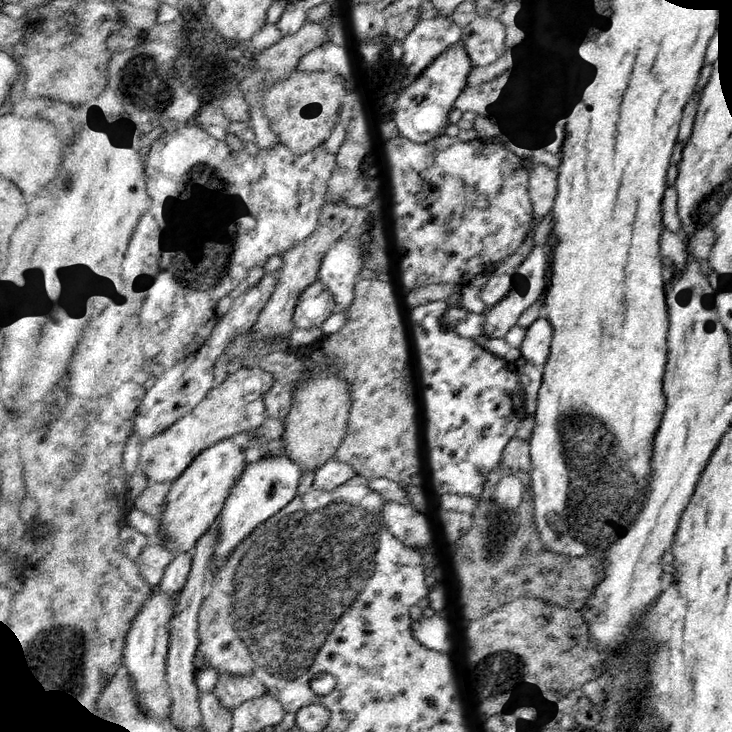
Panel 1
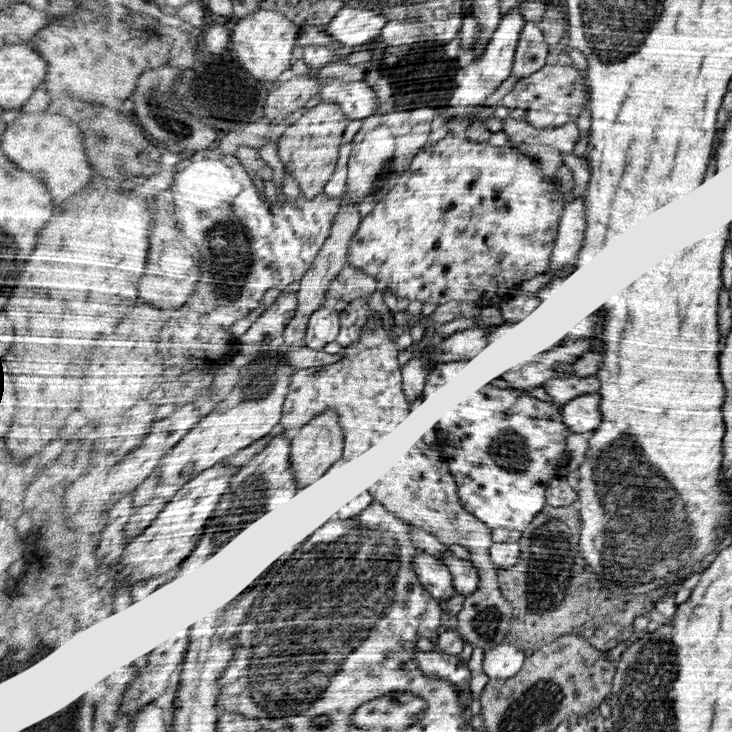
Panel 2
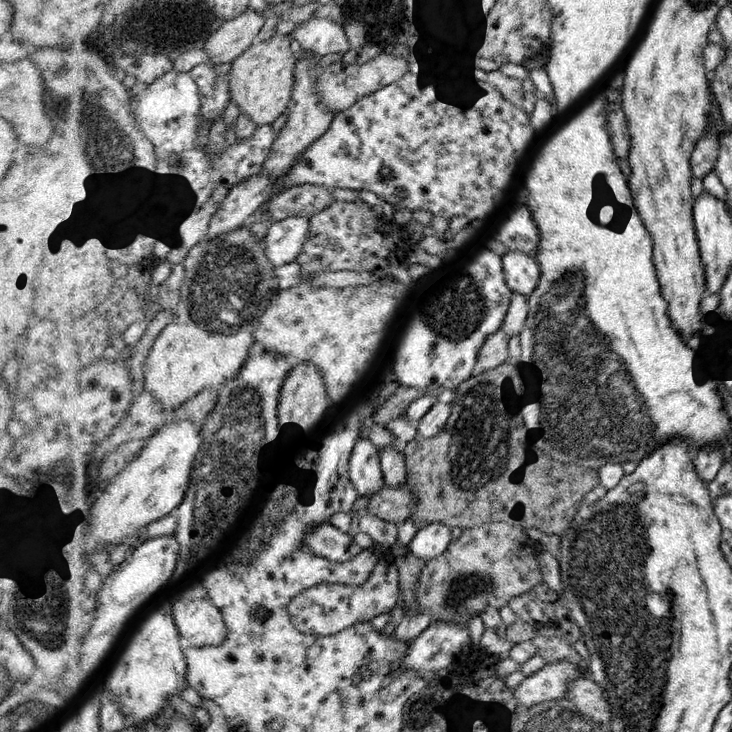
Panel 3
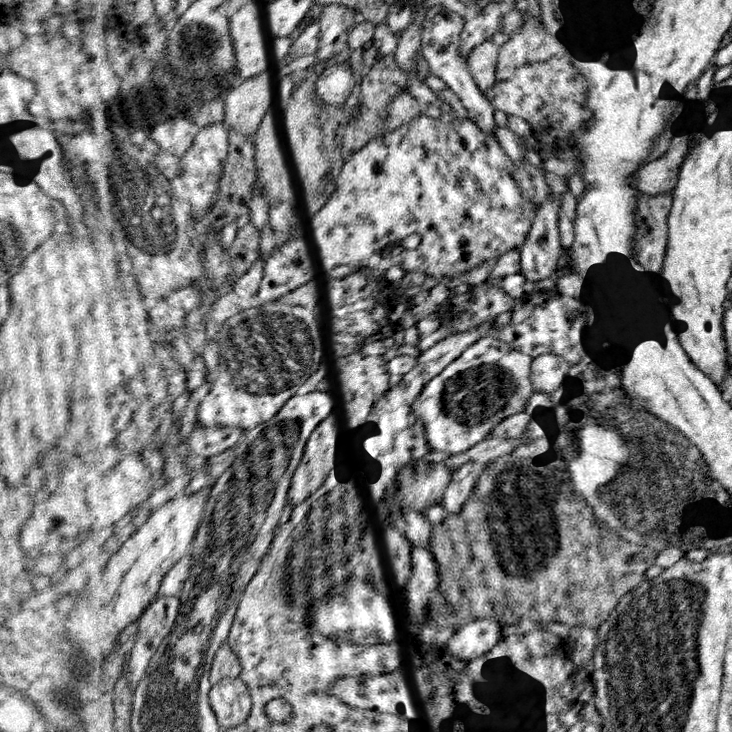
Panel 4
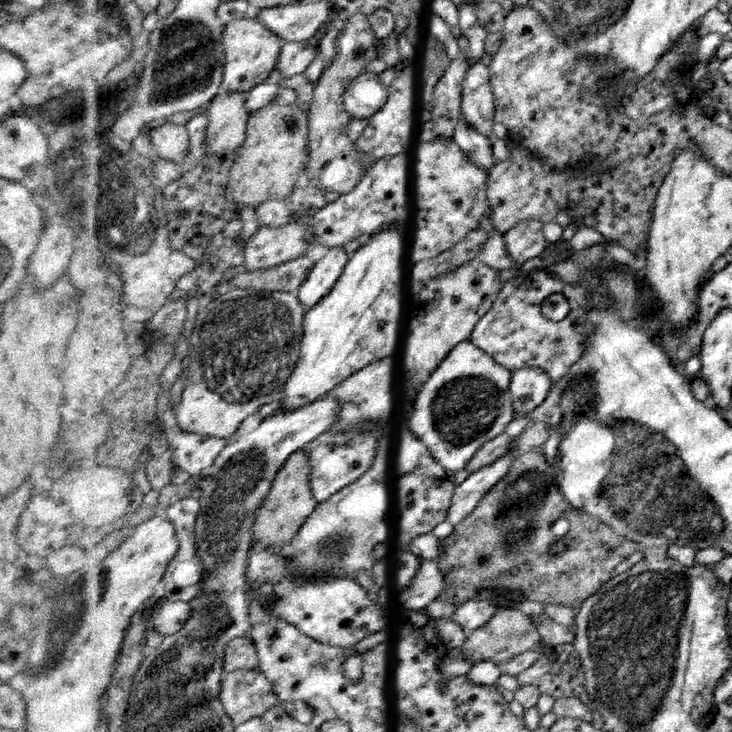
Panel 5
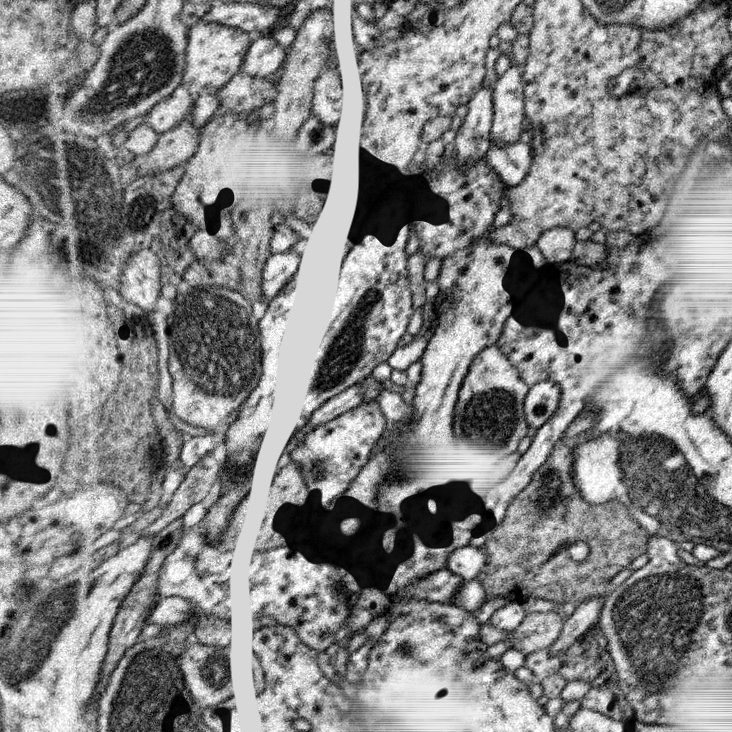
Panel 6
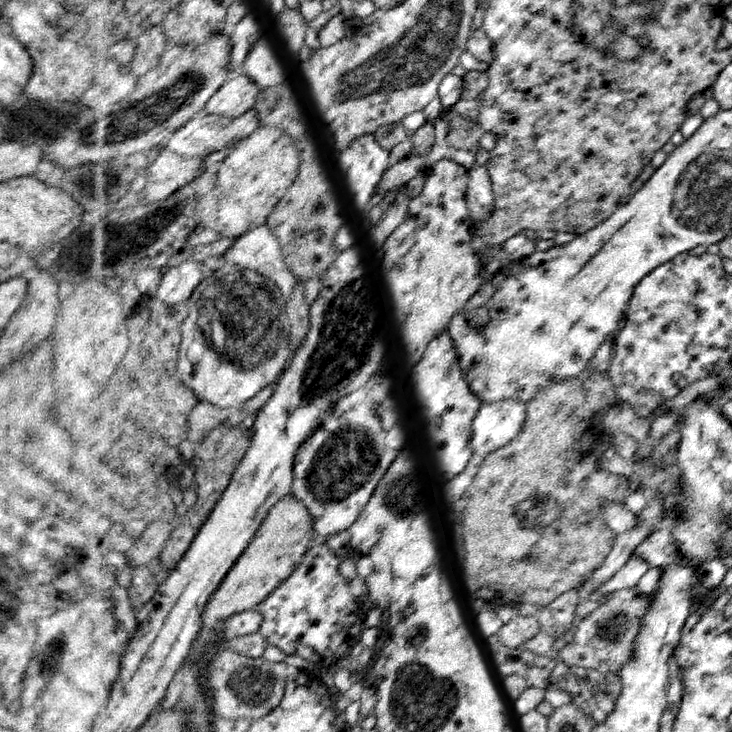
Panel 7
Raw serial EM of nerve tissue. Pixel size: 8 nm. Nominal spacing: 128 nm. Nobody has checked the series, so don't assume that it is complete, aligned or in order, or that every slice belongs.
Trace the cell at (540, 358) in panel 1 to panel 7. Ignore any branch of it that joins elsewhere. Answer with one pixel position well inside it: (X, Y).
(498, 424)

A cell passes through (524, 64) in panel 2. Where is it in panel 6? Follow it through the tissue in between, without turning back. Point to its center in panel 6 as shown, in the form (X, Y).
(509, 92)

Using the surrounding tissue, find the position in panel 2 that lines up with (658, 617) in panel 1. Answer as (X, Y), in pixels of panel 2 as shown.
(668, 657)

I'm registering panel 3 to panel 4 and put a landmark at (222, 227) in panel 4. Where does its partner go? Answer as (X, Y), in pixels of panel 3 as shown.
(186, 153)

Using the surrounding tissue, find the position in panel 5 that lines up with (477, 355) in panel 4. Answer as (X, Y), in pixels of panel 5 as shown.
(460, 363)

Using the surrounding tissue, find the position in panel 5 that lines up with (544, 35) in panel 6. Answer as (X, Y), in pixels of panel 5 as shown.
(516, 40)

